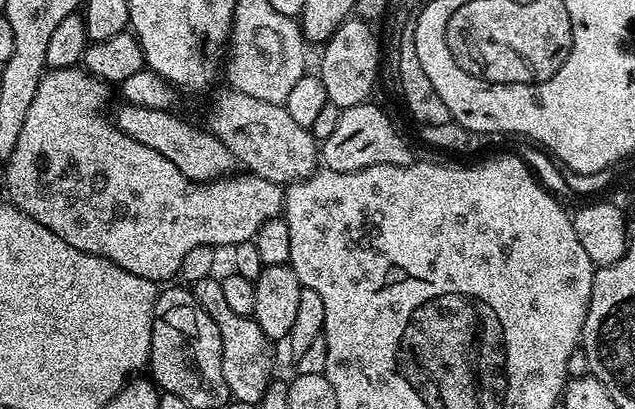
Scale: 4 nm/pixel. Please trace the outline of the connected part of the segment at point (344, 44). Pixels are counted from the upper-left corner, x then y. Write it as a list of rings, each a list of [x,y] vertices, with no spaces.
[[[359,17],[347,19],[337,29],[337,33],[333,33],[333,37],[328,39],[322,48],[323,56],[319,59],[319,68],[317,74],[320,81],[325,85],[325,93],[327,101],[333,105],[337,105],[341,109],[344,107],[352,107],[358,103],[368,102],[372,98],[371,90],[375,87],[375,82],[379,79],[379,67],[381,71],[381,39],[371,32],[372,24],[364,21]]]

